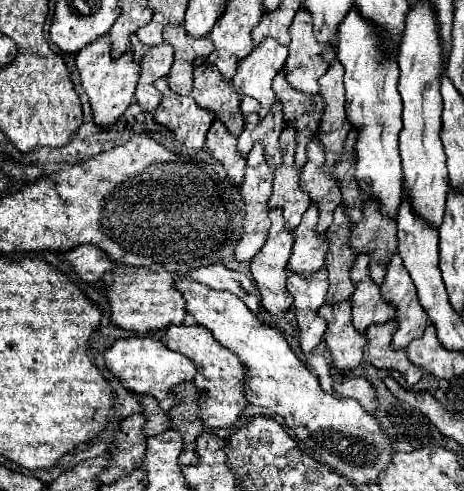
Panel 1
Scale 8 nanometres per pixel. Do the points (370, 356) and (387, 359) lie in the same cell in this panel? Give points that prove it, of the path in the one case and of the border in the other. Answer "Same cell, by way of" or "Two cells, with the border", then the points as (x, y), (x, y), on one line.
Same cell, by way of (384, 356)

